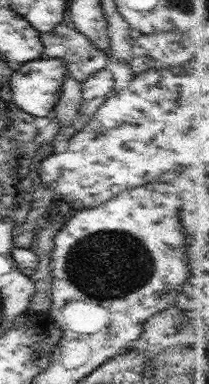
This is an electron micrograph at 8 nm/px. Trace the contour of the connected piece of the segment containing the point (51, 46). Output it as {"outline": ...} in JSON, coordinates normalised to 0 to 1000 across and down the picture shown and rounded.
{"outline":[[[311,60],[278,63],[249,83],[196,86],[191,102],[211,115],[191,151],[301,154],[325,190],[383,216],[498,180],[526,148],[502,133],[469,128],[411,91]]]}

